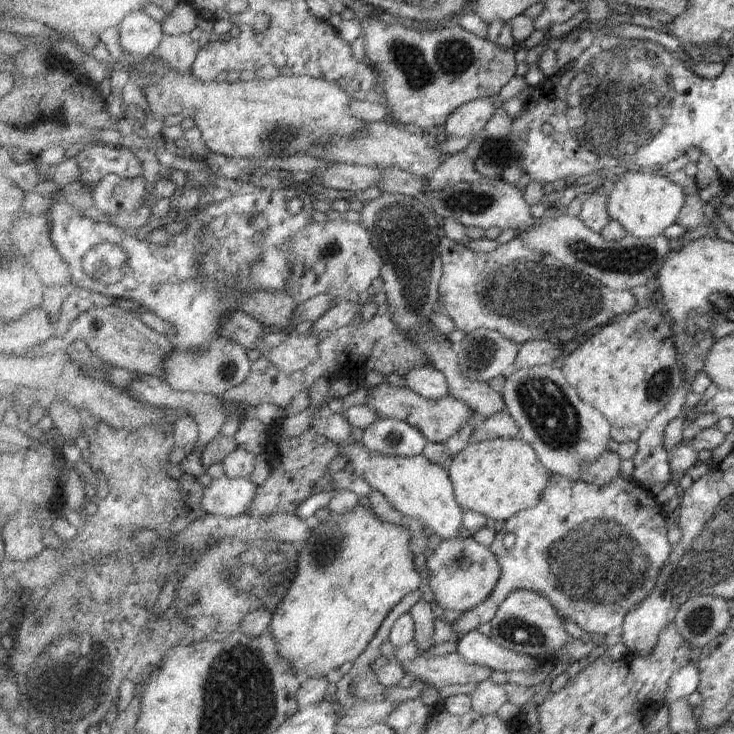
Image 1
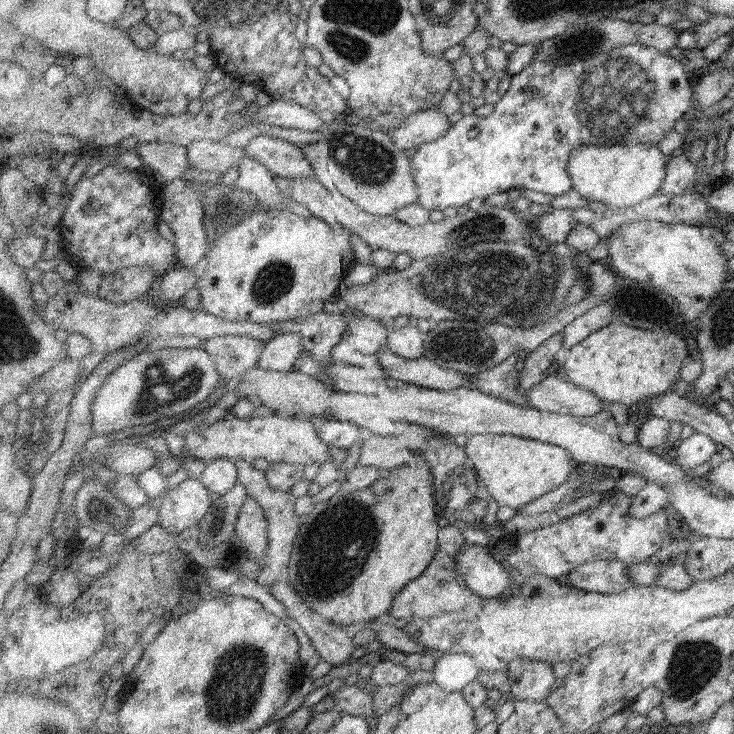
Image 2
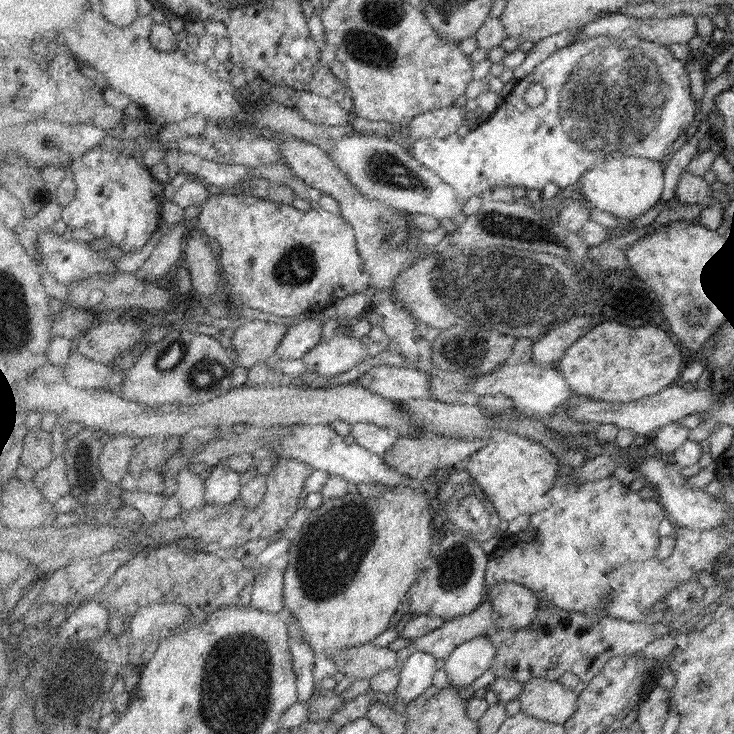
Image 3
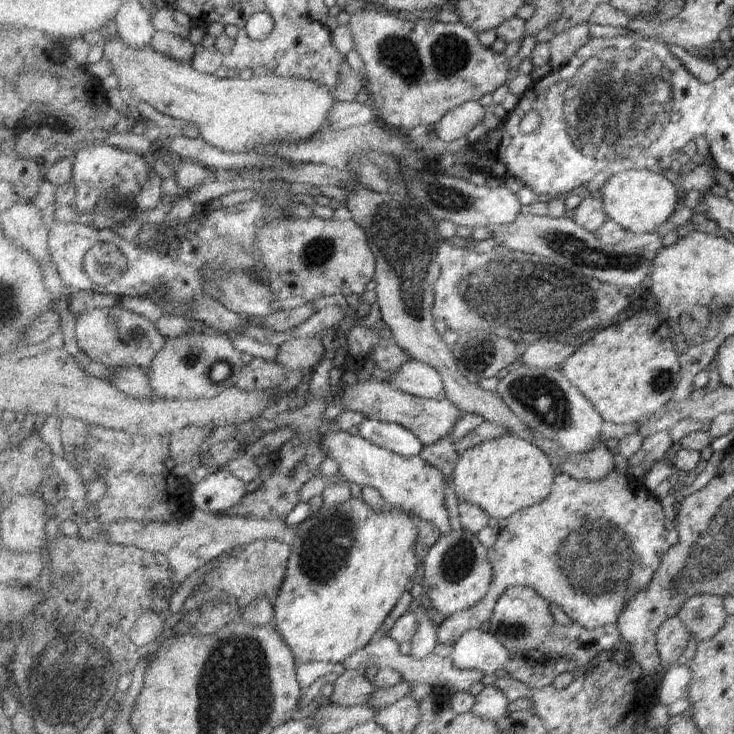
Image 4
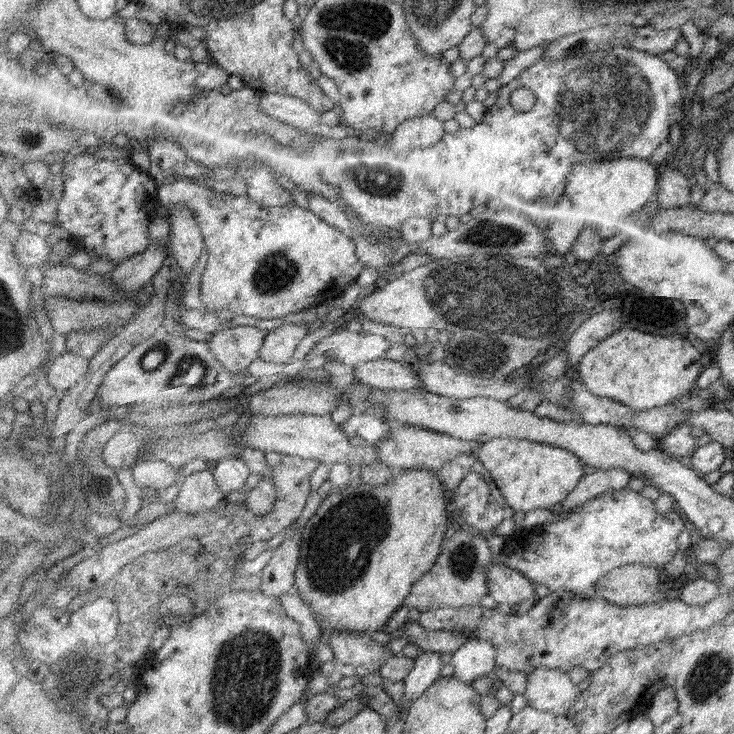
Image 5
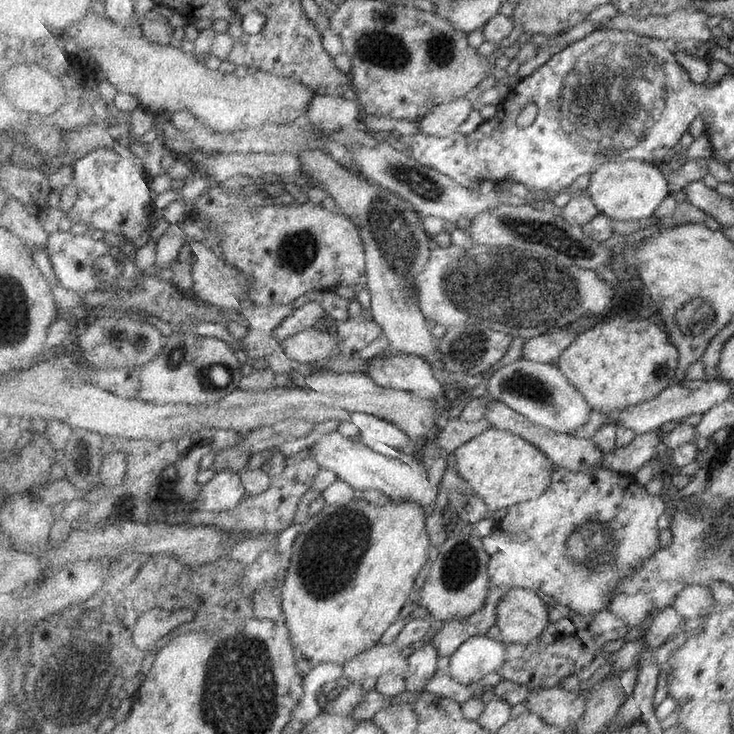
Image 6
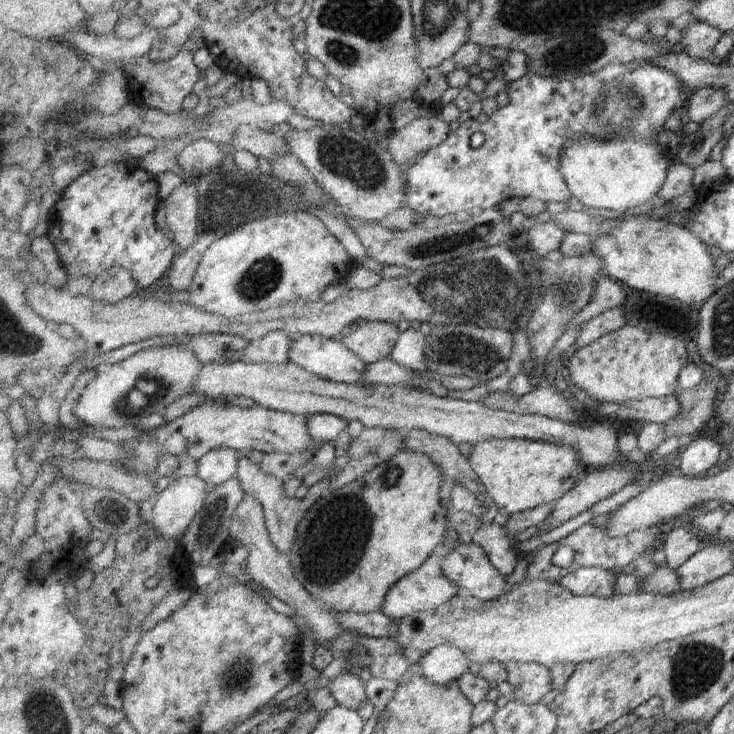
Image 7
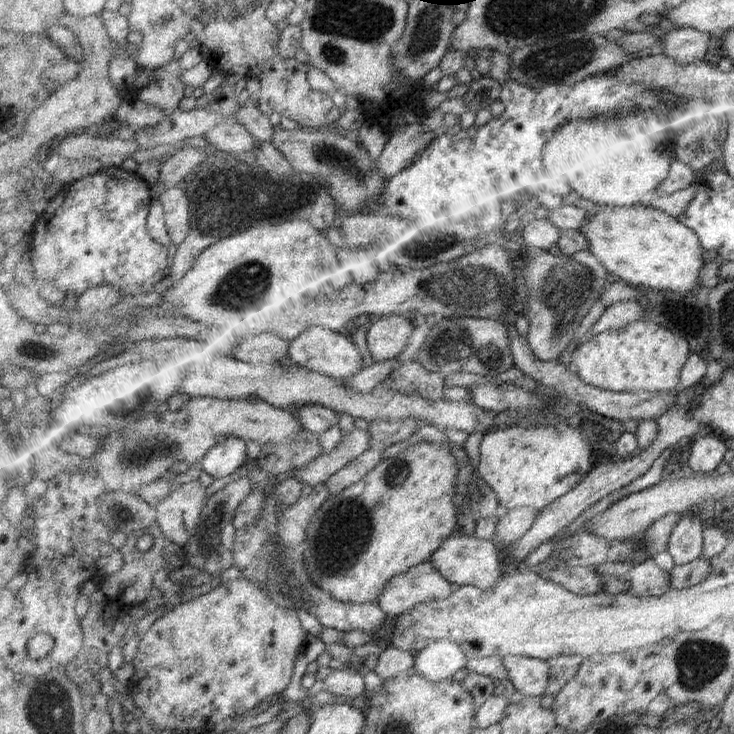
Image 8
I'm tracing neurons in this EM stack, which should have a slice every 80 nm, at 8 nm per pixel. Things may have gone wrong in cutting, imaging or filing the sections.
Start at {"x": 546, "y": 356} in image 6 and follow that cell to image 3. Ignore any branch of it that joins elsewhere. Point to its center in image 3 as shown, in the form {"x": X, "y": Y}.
{"x": 549, "y": 350}

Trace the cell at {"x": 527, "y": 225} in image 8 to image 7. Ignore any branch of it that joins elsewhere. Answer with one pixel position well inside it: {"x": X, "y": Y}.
{"x": 548, "y": 237}

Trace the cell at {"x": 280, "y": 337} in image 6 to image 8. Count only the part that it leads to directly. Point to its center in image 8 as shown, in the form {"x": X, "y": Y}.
{"x": 267, "y": 349}

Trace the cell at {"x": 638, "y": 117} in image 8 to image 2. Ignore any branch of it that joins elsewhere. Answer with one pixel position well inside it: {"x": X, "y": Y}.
{"x": 620, "y": 176}

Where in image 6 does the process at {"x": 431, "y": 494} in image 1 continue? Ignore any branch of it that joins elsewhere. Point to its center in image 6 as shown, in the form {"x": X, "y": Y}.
{"x": 363, "y": 469}

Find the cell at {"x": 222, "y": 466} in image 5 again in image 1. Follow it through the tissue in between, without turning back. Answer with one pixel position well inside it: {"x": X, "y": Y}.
{"x": 230, "y": 497}

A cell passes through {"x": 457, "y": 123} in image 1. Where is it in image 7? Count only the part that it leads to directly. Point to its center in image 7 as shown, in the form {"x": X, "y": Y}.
{"x": 422, "y": 136}

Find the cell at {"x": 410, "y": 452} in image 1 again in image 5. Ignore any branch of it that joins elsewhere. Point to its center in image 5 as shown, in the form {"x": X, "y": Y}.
{"x": 369, "y": 426}

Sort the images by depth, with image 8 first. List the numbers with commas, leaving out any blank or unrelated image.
8, 7, 2, 5, 3, 6, 4, 1

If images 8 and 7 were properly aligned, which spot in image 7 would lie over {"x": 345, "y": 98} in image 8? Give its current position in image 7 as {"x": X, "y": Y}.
{"x": 350, "y": 96}

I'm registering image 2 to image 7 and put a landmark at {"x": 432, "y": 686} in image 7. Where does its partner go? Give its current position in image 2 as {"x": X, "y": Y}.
{"x": 434, "y": 693}

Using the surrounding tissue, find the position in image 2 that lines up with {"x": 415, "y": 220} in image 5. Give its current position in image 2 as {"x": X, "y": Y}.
{"x": 418, "y": 210}

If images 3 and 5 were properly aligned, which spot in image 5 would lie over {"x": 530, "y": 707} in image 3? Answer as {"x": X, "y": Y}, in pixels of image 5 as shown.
{"x": 539, "y": 701}

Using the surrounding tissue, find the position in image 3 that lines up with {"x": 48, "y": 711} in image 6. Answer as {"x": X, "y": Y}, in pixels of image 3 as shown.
{"x": 48, "y": 710}

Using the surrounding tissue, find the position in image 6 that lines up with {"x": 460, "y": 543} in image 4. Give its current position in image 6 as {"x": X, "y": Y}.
{"x": 465, "y": 549}

